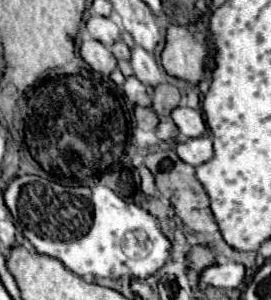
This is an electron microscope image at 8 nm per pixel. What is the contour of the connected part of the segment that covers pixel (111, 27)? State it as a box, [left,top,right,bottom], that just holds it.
[87,16,123,48]

